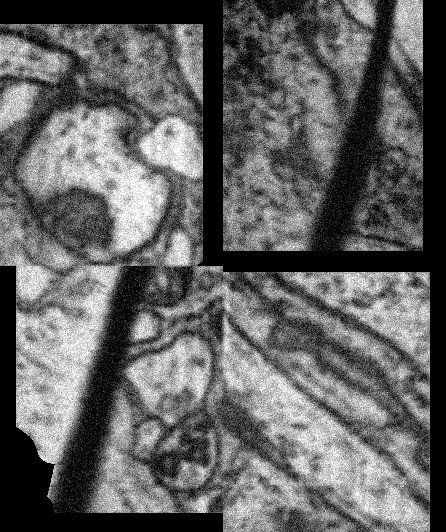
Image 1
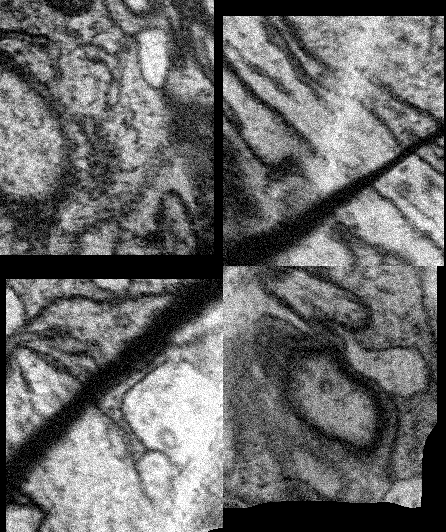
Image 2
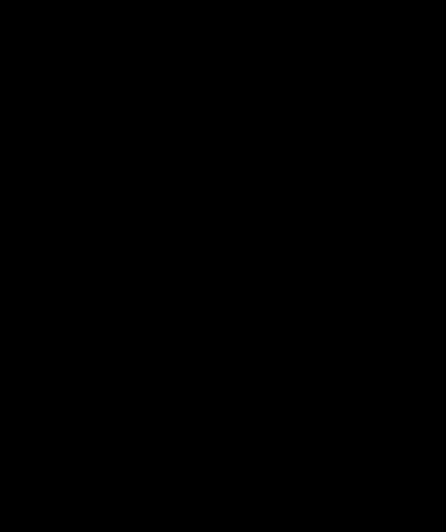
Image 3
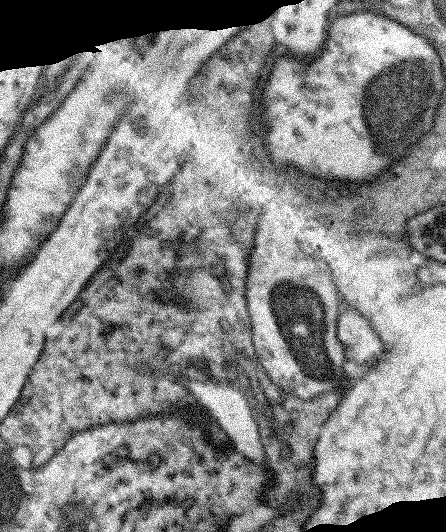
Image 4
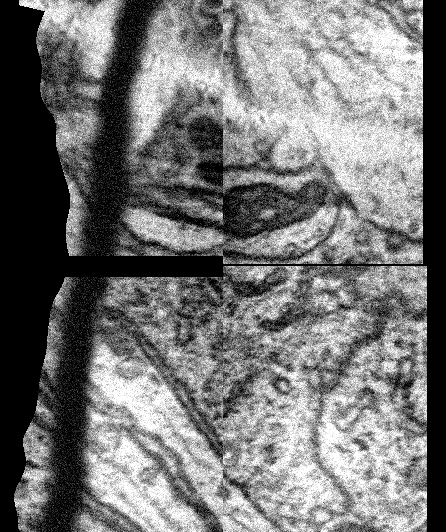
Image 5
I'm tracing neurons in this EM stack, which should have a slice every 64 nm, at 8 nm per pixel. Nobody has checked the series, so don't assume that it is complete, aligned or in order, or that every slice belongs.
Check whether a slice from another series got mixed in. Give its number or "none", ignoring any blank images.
none

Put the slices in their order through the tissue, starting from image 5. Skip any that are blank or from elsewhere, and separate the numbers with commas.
5, 4, 1, 2

